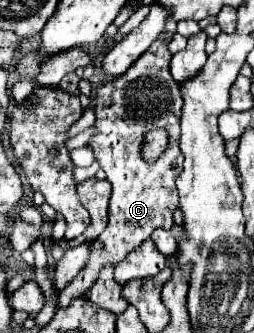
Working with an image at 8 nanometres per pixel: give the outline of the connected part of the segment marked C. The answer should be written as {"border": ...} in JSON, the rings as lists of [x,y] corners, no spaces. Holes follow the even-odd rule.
{"border":[[[175,18],[167,20],[165,32],[159,36],[159,42],[143,54],[135,66],[131,66],[119,78],[107,82],[97,90],[95,98],[95,128],[99,134],[91,138],[89,146],[95,152],[99,166],[105,170],[107,180],[113,186],[109,200],[109,224],[101,232],[101,236],[93,242],[87,268],[79,272],[79,276],[69,282],[59,294],[59,306],[67,308],[73,298],[79,298],[83,292],[91,288],[91,282],[99,276],[103,266],[115,266],[121,262],[131,250],[141,246],[155,228],[171,228],[173,212],[177,208],[177,188],[175,178],[183,168],[183,154],[179,150],[179,118],[183,108],[183,98],[179,92],[179,84],[171,78],[169,62],[169,42],[177,32]],[[153,128],[163,128],[169,134],[167,150],[155,160],[145,162],[141,156],[143,136]]]}

